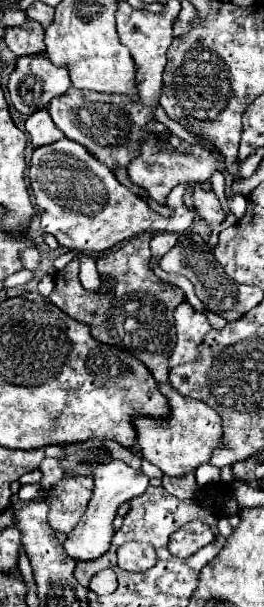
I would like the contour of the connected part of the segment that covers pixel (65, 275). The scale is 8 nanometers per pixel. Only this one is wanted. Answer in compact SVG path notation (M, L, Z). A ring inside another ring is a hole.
M138 234L128 240L124 246L106 252L96 260L98 272L102 276L110 276L116 282L114 292L96 294L84 290L78 278L80 258L72 258L62 270L54 276L54 290L48 296L62 312L70 318L90 326L90 334L104 344L112 344L120 350L130 352L138 360L142 360L158 384L168 382L168 360L176 344L176 328L174 328L174 306L184 302L184 292L178 288L170 288L170 284L162 284L162 280L150 270L150 240L154 234Z

